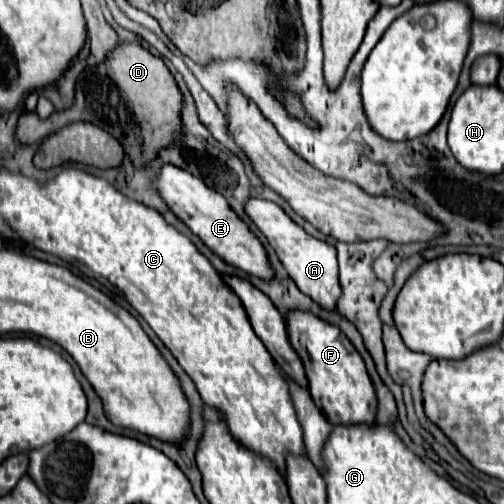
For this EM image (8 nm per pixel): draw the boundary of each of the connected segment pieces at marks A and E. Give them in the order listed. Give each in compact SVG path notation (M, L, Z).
M252 198L246 204L246 214L252 218L252 222L260 228L260 232L268 238L270 246L276 250L278 258L286 266L290 278L298 284L298 288L310 296L316 304L322 304L326 310L336 310L338 296L342 294L342 288L338 284L338 262L336 262L336 248L328 242L322 242L306 230L302 230L290 216L274 202Z
M170 164L162 168L156 186L168 208L226 264L244 270L250 276L258 276L260 280L270 280L270 276L274 276L262 242L250 232L248 224L226 204L224 196L218 196L218 192L208 188L200 178L192 176L190 172Z

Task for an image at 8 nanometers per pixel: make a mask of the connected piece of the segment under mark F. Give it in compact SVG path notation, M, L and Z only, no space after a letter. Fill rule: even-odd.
M290 312L286 316L288 338L292 348L304 362L308 376L308 392L316 406L322 410L332 426L354 426L376 422L376 392L366 372L362 356L356 352L352 342L340 332L340 328L316 318L310 312Z

